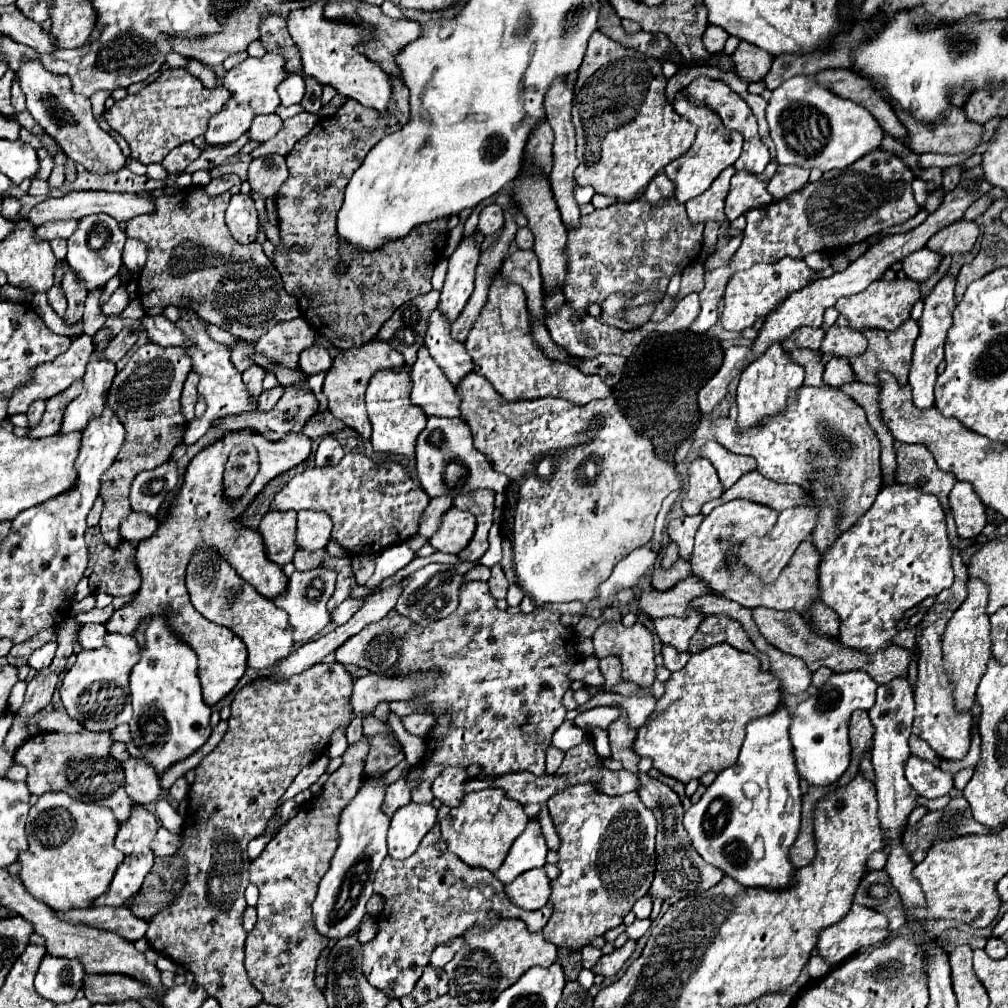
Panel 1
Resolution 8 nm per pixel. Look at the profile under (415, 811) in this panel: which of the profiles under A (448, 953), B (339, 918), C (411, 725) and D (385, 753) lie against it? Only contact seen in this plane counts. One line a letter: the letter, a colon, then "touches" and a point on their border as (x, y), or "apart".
A: apart
B: touches (386, 836)
C: apart
D: apart

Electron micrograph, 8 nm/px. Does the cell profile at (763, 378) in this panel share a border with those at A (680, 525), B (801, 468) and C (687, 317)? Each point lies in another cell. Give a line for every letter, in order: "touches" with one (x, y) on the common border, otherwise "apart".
A: apart
B: touches (766, 417)
C: apart

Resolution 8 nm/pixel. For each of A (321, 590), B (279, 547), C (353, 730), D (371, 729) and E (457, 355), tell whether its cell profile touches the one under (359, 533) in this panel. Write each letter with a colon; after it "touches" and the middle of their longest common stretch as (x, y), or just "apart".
A: apart
B: touches (283, 510)
C: apart
D: apart
E: apart

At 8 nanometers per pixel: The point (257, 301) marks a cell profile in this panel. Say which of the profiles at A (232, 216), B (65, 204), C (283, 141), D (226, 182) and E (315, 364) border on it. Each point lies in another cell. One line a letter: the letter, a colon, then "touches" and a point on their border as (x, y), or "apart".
A: touches (229, 228)
B: touches (143, 213)
C: apart
D: touches (213, 195)
E: apart

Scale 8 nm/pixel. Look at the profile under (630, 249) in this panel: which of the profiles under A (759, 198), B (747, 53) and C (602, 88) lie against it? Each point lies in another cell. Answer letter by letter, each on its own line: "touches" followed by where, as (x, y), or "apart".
A: apart
B: apart
C: touches (625, 202)

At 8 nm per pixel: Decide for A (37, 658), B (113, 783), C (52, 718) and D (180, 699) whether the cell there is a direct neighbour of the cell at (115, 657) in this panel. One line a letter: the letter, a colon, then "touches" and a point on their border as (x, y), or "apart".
A: apart
B: touches (95, 731)
C: touches (72, 717)
D: touches (128, 686)

